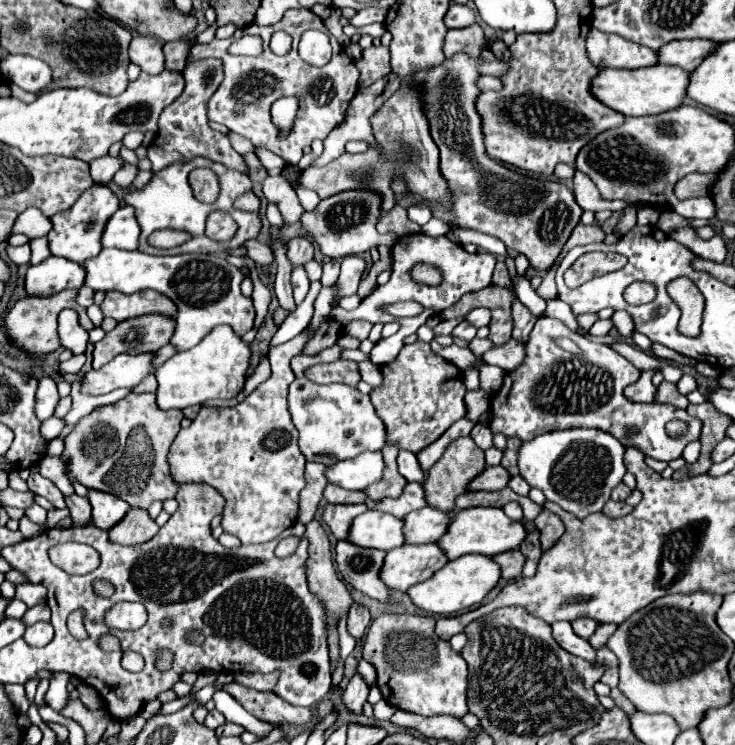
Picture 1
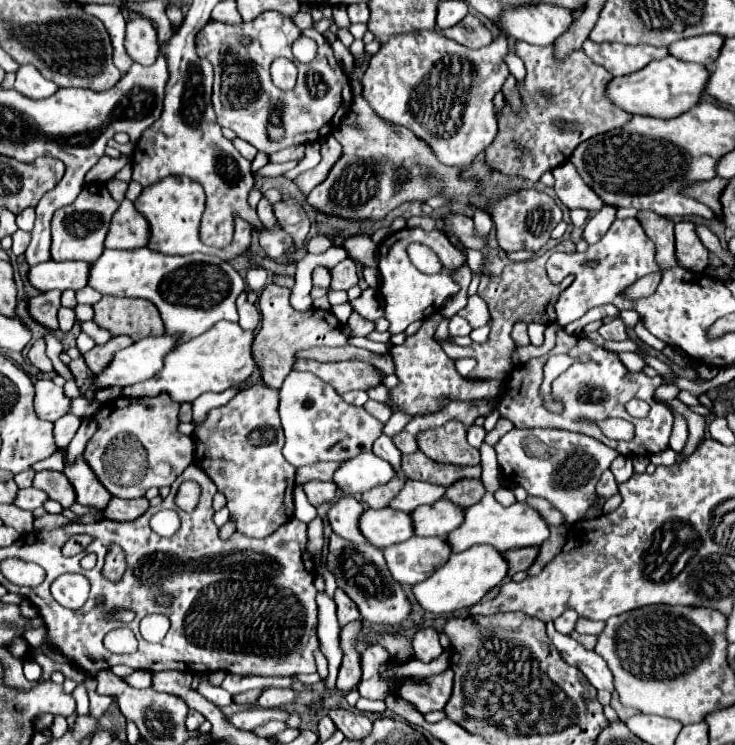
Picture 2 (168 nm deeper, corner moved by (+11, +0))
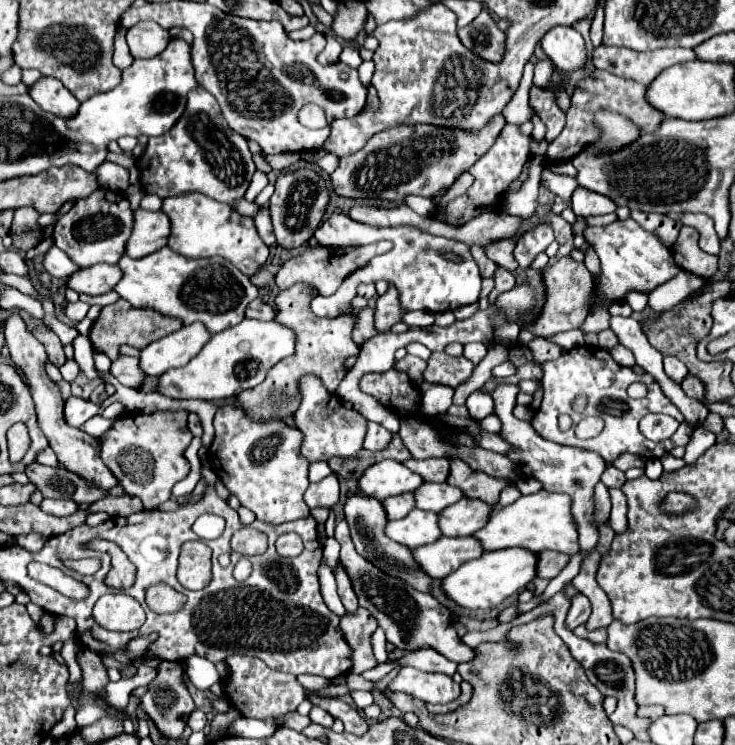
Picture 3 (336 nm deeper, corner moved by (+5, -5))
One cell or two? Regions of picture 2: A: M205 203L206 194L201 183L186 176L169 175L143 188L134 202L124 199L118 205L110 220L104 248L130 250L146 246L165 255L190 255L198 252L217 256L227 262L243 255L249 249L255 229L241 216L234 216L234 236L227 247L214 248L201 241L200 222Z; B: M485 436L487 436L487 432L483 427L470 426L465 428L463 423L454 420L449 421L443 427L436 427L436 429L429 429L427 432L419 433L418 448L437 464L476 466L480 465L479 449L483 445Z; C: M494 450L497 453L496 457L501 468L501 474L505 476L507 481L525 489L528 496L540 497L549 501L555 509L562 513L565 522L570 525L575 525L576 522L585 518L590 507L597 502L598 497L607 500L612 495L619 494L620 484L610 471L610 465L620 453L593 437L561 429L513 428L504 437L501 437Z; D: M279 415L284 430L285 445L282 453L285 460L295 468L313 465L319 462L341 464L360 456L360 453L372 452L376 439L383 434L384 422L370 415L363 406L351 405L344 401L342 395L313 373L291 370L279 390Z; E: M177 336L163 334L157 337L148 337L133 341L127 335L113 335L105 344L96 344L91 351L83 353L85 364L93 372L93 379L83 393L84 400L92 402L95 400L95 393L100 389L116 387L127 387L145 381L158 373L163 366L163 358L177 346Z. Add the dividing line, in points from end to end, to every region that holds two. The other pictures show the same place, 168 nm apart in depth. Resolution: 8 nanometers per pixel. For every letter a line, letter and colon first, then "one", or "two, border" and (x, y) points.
A: two, border (133, 202), (132, 205), (147, 225), (148, 238), (146, 245)
B: two, border (468, 428), (465, 434), (466, 440), (478, 450)
C: two, border (609, 470), (606, 470), (600, 476), (595, 485), (595, 491), (598, 496)
D: one
E: two, border (134, 342), (119, 349), (104, 367), (94, 374)

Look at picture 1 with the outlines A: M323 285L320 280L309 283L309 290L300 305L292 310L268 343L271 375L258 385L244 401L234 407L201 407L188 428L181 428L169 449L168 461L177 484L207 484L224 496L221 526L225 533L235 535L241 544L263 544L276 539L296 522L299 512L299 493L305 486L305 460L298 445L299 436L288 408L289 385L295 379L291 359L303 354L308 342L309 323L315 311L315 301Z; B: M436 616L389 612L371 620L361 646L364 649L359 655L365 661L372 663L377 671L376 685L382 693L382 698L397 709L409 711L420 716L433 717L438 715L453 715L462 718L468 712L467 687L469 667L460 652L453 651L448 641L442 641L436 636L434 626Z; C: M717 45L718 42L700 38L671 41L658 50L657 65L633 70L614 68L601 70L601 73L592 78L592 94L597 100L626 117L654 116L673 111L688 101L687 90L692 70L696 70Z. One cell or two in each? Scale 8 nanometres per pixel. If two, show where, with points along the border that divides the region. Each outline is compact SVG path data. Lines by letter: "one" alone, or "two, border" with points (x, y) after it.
A: two, border (305, 332), (299, 332), (291, 339), (274, 346), (270, 350)
B: one
C: two, border (659, 62), (676, 64), (690, 72)

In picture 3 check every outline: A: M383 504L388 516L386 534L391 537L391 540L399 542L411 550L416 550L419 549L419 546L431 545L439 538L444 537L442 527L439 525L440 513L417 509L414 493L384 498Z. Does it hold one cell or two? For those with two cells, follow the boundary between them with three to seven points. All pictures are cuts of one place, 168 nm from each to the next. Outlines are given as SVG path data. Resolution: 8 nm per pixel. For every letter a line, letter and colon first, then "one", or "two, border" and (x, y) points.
A: two, border (416, 507), (405, 517), (388, 521)

